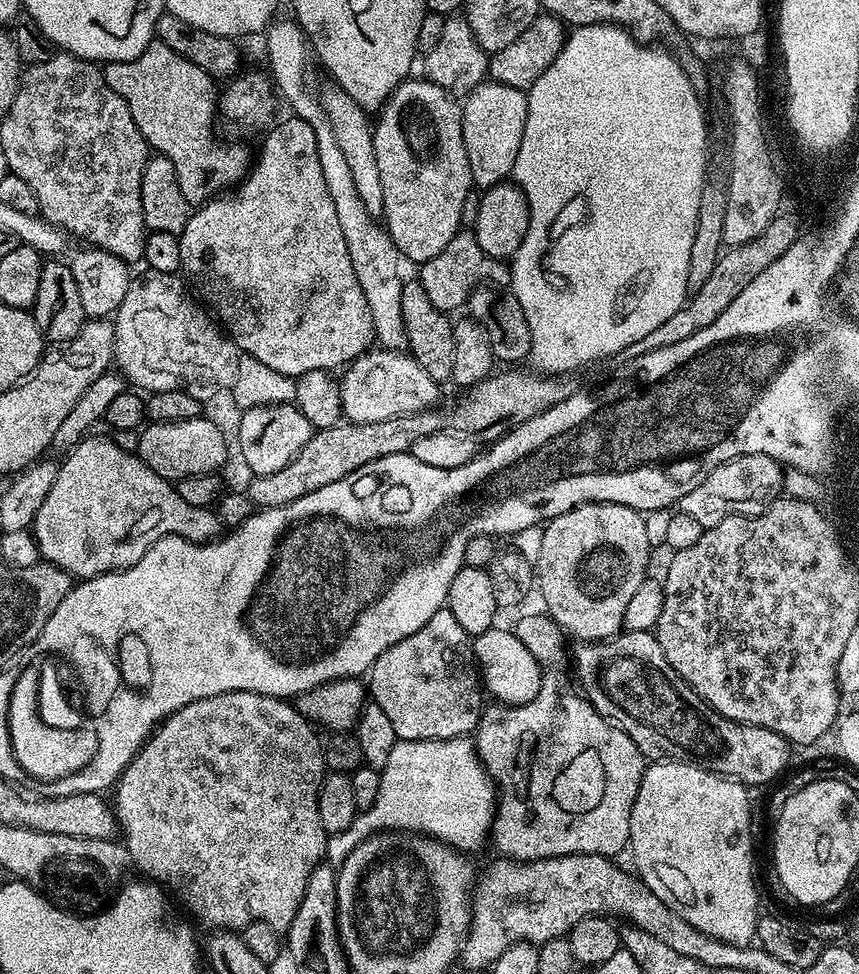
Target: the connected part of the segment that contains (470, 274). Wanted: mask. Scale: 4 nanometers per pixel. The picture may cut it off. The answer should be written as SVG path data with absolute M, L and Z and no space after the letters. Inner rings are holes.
M472 230L457 232L450 242L446 242L446 250L419 265L418 271L418 283L422 290L426 290L426 298L430 298L437 310L445 314L453 314L459 308L461 311L477 288L492 282L488 280L507 281L510 276L509 269L501 261L490 258L482 246L478 246L475 231Z

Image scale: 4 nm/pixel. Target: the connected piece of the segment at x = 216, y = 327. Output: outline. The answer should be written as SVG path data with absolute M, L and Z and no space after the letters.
M158 272L148 274L145 280L140 280L137 284L135 281L129 287L126 298L122 298L122 306L114 314L114 364L129 385L137 384L132 386L137 389L145 388L140 389L145 393L182 390L195 400L207 402L214 399L219 392L227 393L234 386L242 353L232 337L222 331L221 325L193 299L190 292L188 297L187 291L189 292L189 289L185 281L176 274Z

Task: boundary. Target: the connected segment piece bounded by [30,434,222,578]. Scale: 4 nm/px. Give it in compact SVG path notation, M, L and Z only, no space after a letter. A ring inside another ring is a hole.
M92 434L81 440L79 444L72 447L67 455L65 455L68 457L64 461L59 461L54 484L50 487L49 493L43 499L42 506L39 507L36 516L33 518L30 531L32 536L35 537L39 555L47 563L52 564L56 568L61 568L62 571L68 573L73 578L95 578L107 572L118 572L121 568L133 568L150 550L150 546L154 546L162 538L166 538L167 536L180 536L183 540L189 540L192 544L206 544L215 541L221 535L222 525L219 515L211 507L199 508L198 506L190 506L190 502L186 502L176 492L173 481L162 478L154 470L150 470L150 466L136 454L119 448L116 445L115 439L108 438L108 440L103 440L102 437L96 435Z

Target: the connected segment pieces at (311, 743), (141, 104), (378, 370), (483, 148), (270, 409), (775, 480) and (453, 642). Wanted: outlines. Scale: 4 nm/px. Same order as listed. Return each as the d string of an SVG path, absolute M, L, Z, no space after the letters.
M227 692L210 698L202 698L182 706L172 713L156 731L144 741L144 747L124 767L124 772L114 785L116 820L122 829L123 843L128 845L128 854L133 865L145 872L149 881L165 889L177 892L188 903L188 908L212 930L243 930L250 922L261 920L277 930L287 930L298 914L298 906L304 897L306 882L317 864L325 859L328 851L327 832L322 830L318 818L318 794L324 781L324 744L316 737L317 729L311 720L303 715L295 703L277 696L263 696L257 692Z
M153 38L133 60L114 60L103 65L106 86L118 94L130 106L130 118L134 118L134 126L142 134L153 153L170 158L174 162L174 174L178 174L178 187L182 190L182 198L186 198L189 206L207 204L209 200L229 191L248 175L250 152L240 144L219 144L212 133L212 123L218 120L218 87L217 81L202 66L194 66L194 62L186 62L182 54L174 54L166 42Z
M381 348L370 350L353 360L342 375L339 388L343 419L352 425L373 424L415 412L427 412L439 405L439 381L430 378L430 374L406 352Z
M493 80L479 84L463 101L463 141L473 183L481 189L503 183L512 173L528 113L527 93Z
M293 403L269 404L250 408L240 417L240 456L252 476L266 476L282 470L310 442L314 431L300 409Z
M766 454L739 456L718 466L705 480L698 482L698 486L694 486L694 490L690 490L690 494L680 500L679 511L694 518L703 529L718 526L718 522L731 516L759 516L777 495L775 492L784 480L783 471L785 469L780 461Z
M448 607L440 608L430 618L430 622L412 636L405 638L404 643L396 644L388 652L380 655L380 659L372 665L371 699L382 710L386 710L390 723L394 726L397 740L446 740L468 736L475 733L480 725L480 692L482 696L482 677L478 671L473 637L468 635L462 626L458 626L458 618Z

